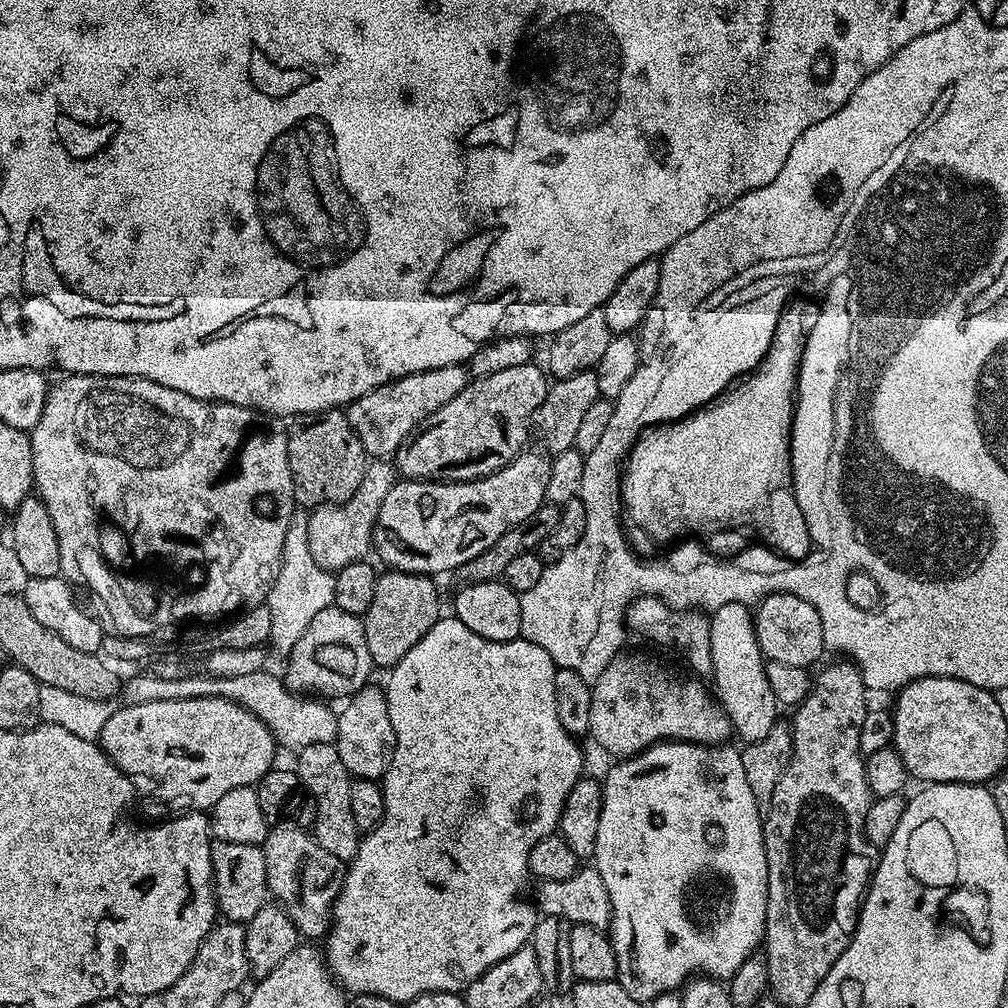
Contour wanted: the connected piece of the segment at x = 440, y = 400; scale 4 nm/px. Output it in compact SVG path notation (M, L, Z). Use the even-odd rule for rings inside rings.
M464 364L442 366L429 372L415 372L378 386L374 391L353 400L346 408L348 421L369 457L388 458L403 448L409 437L435 412L442 410L450 398L458 398L458 394L469 382L470 372Z

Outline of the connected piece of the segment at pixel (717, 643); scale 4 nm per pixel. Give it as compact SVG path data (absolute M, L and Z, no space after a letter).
M728 601L725 605L719 605L710 616L709 624L710 628L710 644L711 644L711 654L712 654L712 670L710 673L711 679L716 679L716 688L714 687L715 693L718 695L718 699L725 712L728 713L728 719L731 720L735 733L741 736L741 741L753 744L758 742L762 738L766 738L766 734L770 734L770 730L777 724L778 716L776 716L776 708L778 709L778 701L774 690L770 684L770 678L768 677L768 670L766 667L766 657L763 649L760 648L760 638L756 635L756 621L754 619L753 613L748 613L750 610L747 603L740 603L738 601Z

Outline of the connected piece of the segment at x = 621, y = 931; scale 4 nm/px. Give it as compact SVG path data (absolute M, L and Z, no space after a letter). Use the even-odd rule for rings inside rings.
M665 742L662 744L656 744L654 747L648 749L646 752L639 752L636 756L630 756L624 759L621 759L619 762L613 763L616 764L608 772L608 777L605 780L602 780L602 810L600 811L600 822L598 826L598 834L596 835L596 846L594 849L594 857L596 856L596 861L594 861L594 867L597 872L599 872L602 882L606 882L606 894L608 895L608 901L612 903L612 922L610 925L610 939L612 945L614 946L614 954L618 958L618 970L616 971L616 980L619 981L626 974L646 974L646 978L640 978L640 984L644 986L642 990L646 990L646 986L656 986L660 988L664 984L664 978L666 978L666 968L668 968L668 958L670 958L670 948L668 948L668 940L672 940L672 936L678 934L678 926L684 926L684 914L681 912L681 898L690 898L692 894L692 888L690 886L702 886L702 896L704 900L712 899L713 902L730 902L732 900L732 890L736 890L735 885L731 885L730 879L732 872L724 872L724 868L720 868L720 862L724 860L726 862L726 846L728 848L746 848L750 842L756 842L758 838L758 821L762 819L762 805L756 800L756 795L754 790L750 788L750 782L746 780L746 770L742 770L742 758L740 757L740 752L737 749L728 748L729 746L709 746L707 744L689 744L687 742Z

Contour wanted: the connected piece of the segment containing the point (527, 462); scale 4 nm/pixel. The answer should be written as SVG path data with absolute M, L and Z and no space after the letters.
M521 451L502 470L483 476L480 480L433 482L401 479L392 487L390 494L386 494L380 507L376 529L372 532L374 552L388 563L389 569L433 578L439 577L439 572L455 573L466 562L478 558L478 554L494 546L494 542L498 542L506 530L529 520L546 502L552 461L547 455L539 456L536 452L528 451Z

